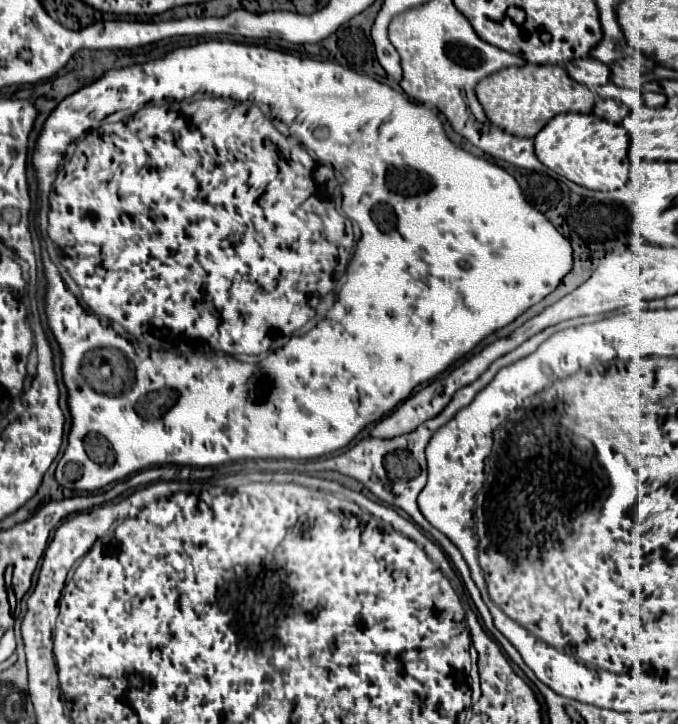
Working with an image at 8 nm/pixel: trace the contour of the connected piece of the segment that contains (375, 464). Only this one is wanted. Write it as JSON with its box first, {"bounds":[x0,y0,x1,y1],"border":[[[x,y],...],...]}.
{"bounds":[311,320,571,666],"border":[[[569,320],[567,322],[561,322],[561,324],[555,324],[555,326],[549,326],[549,328],[545,328],[543,332],[539,332],[539,334],[535,334],[535,336],[531,336],[529,340],[525,340],[519,348],[515,348],[515,350],[511,350],[509,354],[505,354],[505,356],[501,356],[501,358],[497,358],[473,384],[469,384],[469,386],[465,386],[465,388],[461,388],[453,398],[451,398],[451,402],[447,404],[447,408],[439,414],[439,416],[435,416],[433,420],[427,420],[425,424],[421,424],[417,430],[413,430],[413,432],[409,432],[409,434],[403,434],[403,436],[397,436],[397,438],[391,438],[391,440],[377,440],[377,438],[365,438],[365,440],[361,440],[359,444],[355,444],[353,448],[349,448],[347,452],[341,452],[341,454],[337,454],[337,456],[331,456],[331,458],[325,458],[325,460],[315,460],[315,462],[311,462],[311,470],[337,470],[337,472],[341,472],[341,474],[347,474],[347,476],[351,476],[351,478],[355,478],[355,480],[359,480],[371,494],[375,494],[381,502],[385,502],[385,504],[389,504],[389,506],[395,506],[395,508],[399,508],[399,510],[403,510],[405,514],[409,514],[425,532],[429,532],[439,544],[441,544],[441,548],[445,550],[447,556],[449,557],[450,562],[454,566],[454,568],[459,573],[460,577],[463,578],[464,587],[466,588],[468,594],[471,598],[473,598],[473,602],[475,602],[475,606],[477,606],[477,610],[479,610],[479,614],[481,614],[481,618],[483,618],[483,624],[485,624],[485,628],[495,636],[495,640],[503,646],[503,650],[509,654],[509,658],[517,664],[517,666],[523,666],[523,660],[521,660],[521,656],[519,656],[519,652],[509,644],[509,640],[493,626],[493,620],[491,620],[491,614],[489,614],[489,610],[487,610],[487,606],[485,606],[485,602],[481,600],[481,594],[479,594],[479,590],[477,590],[477,586],[473,584],[473,580],[471,580],[471,576],[469,576],[469,568],[467,568],[467,564],[465,564],[465,560],[463,560],[463,556],[461,556],[461,552],[451,544],[451,540],[447,538],[447,536],[443,536],[439,530],[435,530],[423,516],[421,516],[421,512],[419,512],[419,508],[417,508],[417,496],[419,496],[419,492],[423,490],[423,486],[427,484],[427,462],[425,462],[425,446],[429,444],[429,440],[431,440],[431,436],[443,426],[443,424],[447,424],[451,418],[453,418],[453,414],[457,412],[457,410],[461,410],[463,406],[467,406],[473,398],[475,398],[475,394],[477,392],[481,392],[491,380],[493,380],[493,376],[503,368],[503,366],[509,366],[509,364],[513,364],[513,362],[517,362],[519,358],[525,358],[525,356],[529,356],[539,344],[543,344],[549,336],[553,336],[555,332],[559,332],[559,330],[563,330],[563,328],[569,328],[571,324],[569,324]]]}

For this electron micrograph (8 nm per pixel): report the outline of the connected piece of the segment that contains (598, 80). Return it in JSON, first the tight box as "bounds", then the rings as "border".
{"bounds":[565,58,611,88],"border":[[[579,58],[579,60],[571,60],[565,64],[567,72],[571,74],[571,78],[575,78],[577,82],[589,86],[589,88],[597,88],[603,86],[611,80],[611,70],[609,66],[605,66],[603,62],[595,60],[595,58]]]}

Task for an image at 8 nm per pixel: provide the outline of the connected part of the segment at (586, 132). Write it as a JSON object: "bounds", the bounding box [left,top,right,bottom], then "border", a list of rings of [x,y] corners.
{"bounds":[533,112,629,190],"border":[[[565,112],[551,118],[533,138],[537,158],[553,172],[589,190],[617,190],[627,184],[629,136],[621,124],[597,118],[595,114]]]}

